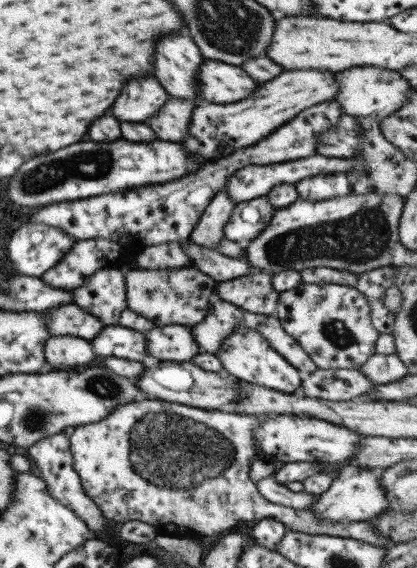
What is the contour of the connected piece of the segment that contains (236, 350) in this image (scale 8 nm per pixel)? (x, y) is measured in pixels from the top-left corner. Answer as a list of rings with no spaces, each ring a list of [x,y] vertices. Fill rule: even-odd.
[[[237,326],[235,332],[223,340],[223,346],[216,352],[217,358],[239,380],[263,385],[284,393],[293,393],[301,386],[302,374],[289,364],[277,350],[269,346],[269,342],[255,330],[247,326]]]

